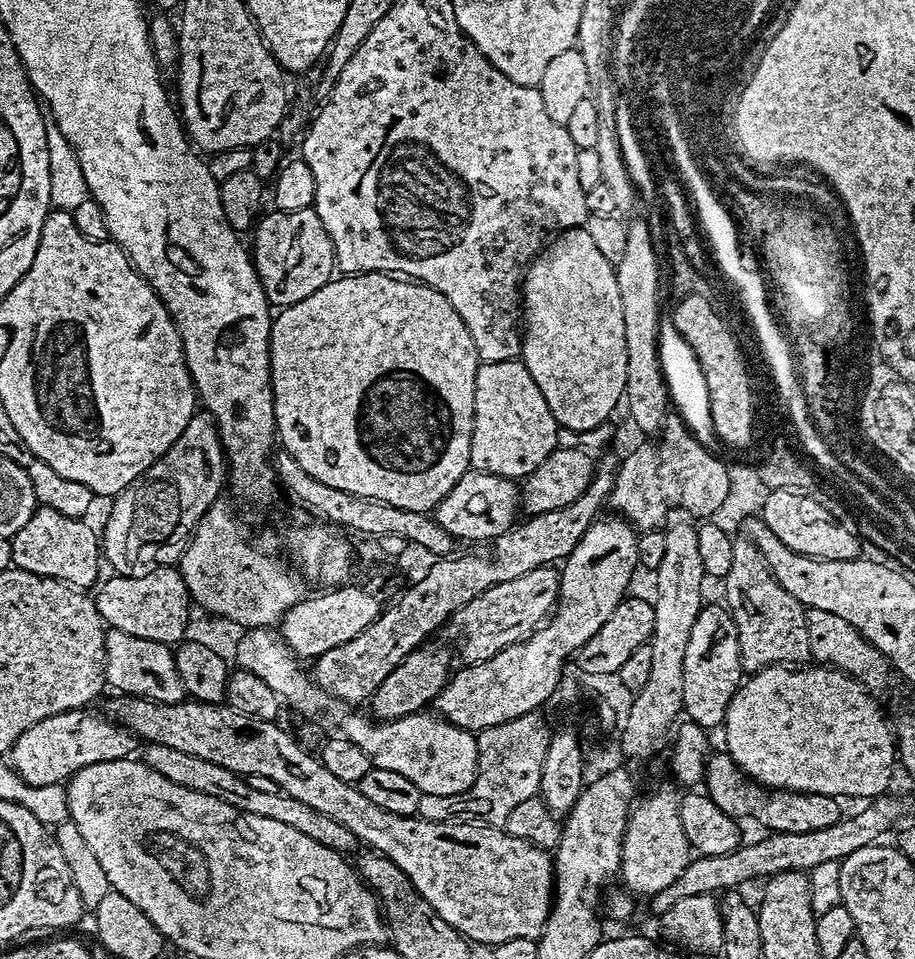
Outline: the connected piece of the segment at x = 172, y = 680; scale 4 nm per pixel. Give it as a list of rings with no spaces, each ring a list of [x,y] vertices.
[[[117,628],[104,634],[104,678],[120,694],[140,696],[143,700],[155,700],[158,704],[178,704],[186,696],[184,683],[176,669],[176,658],[169,645],[134,638],[134,634],[126,634]]]

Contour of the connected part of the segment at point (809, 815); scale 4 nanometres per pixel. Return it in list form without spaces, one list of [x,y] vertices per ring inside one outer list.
[[[720,750],[707,757],[703,773],[703,783],[708,783],[706,794],[726,814],[737,818],[753,816],[760,824],[765,824],[772,832],[809,832],[820,830],[825,826],[832,826],[842,818],[840,804],[835,795],[824,790],[809,791],[765,791],[763,787],[749,775],[745,775],[728,755],[727,751]]]

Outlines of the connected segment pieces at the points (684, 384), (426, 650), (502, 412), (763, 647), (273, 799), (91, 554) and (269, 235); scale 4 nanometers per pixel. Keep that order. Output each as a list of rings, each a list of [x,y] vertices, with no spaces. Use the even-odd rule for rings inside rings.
[[[661,313],[660,316],[660,365],[663,367],[664,381],[668,388],[669,399],[677,413],[683,418],[698,443],[707,450],[715,453],[720,446],[720,439],[713,429],[712,411],[709,402],[709,387],[702,373],[697,356],[690,350],[689,344],[681,338],[677,328],[673,326],[671,315]]]
[[[427,641],[413,649],[410,655],[386,676],[382,685],[368,701],[371,717],[377,721],[397,720],[423,711],[426,704],[431,705],[438,693],[444,689],[450,679],[450,654],[446,647]]]
[[[519,359],[493,364],[481,363],[476,369],[476,425],[470,446],[471,467],[495,476],[525,478],[558,445],[558,425],[534,382]]]
[[[736,538],[732,546],[734,566],[722,579],[726,604],[738,630],[741,669],[755,674],[773,666],[803,665],[812,655],[804,605],[782,590],[756,544],[747,538]]]
[[[145,743],[139,749],[138,756],[147,768],[162,774],[162,778],[170,778],[174,786],[186,786],[186,790],[194,790],[198,794],[218,798],[226,802],[226,806],[234,806],[234,810],[242,810],[246,814],[258,814],[258,818],[274,818],[274,822],[286,822],[286,826],[294,826],[294,830],[302,830],[306,838],[314,838],[327,848],[348,853],[358,846],[357,836],[350,834],[346,826],[334,822],[334,818],[326,818],[326,814],[318,814],[314,806],[306,806],[306,802],[298,802],[298,798],[290,798],[279,790],[275,792],[254,790],[248,779],[239,776],[237,772],[226,770],[226,766],[217,766],[214,762],[206,762],[206,758],[197,758],[194,754],[174,750],[174,746],[161,744]]]
[[[37,507],[30,522],[26,522],[18,534],[10,537],[12,564],[30,574],[61,580],[71,588],[91,589],[101,579],[102,540],[97,529],[95,532],[88,523],[87,519],[66,518],[66,514],[58,514],[58,510]]]
[[[315,207],[293,212],[272,210],[272,213],[261,215],[254,228],[256,236],[256,252],[254,248],[254,263],[256,275],[264,287],[264,297],[269,305],[277,309],[289,308],[291,304],[302,302],[302,298],[310,298],[310,294],[318,291],[323,284],[333,279],[336,268],[336,251],[332,245],[330,234],[326,234],[326,226],[322,226],[322,218],[318,218]]]

